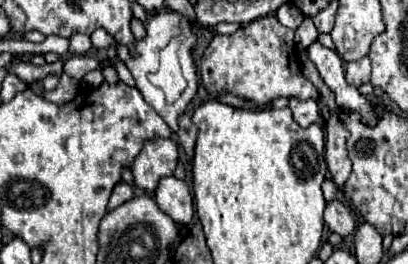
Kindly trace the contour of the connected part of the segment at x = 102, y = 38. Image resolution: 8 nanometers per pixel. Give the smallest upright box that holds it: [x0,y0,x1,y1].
[91,30,115,48]

